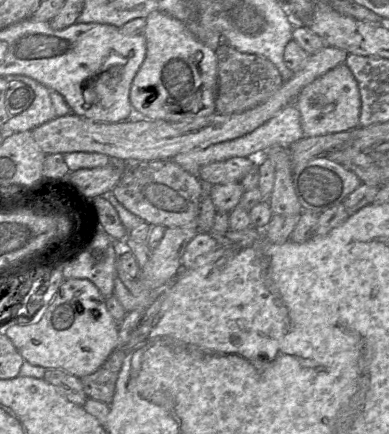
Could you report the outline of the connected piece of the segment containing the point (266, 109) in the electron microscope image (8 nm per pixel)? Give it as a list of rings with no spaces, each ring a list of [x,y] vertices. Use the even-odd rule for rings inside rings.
[[[325,46],[320,51],[309,55],[303,67],[283,82],[280,88],[264,103],[243,111],[197,118],[191,122],[167,122],[164,120],[148,120],[141,116],[131,115],[121,122],[102,123],[69,113],[31,130],[31,135],[40,149],[48,154],[65,154],[75,151],[97,152],[126,163],[140,163],[151,160],[172,160],[174,156],[193,149],[203,149],[210,145],[242,137],[266,123],[282,108],[286,107],[298,96],[300,91],[316,78],[339,64],[345,63],[348,53],[342,49]]]

